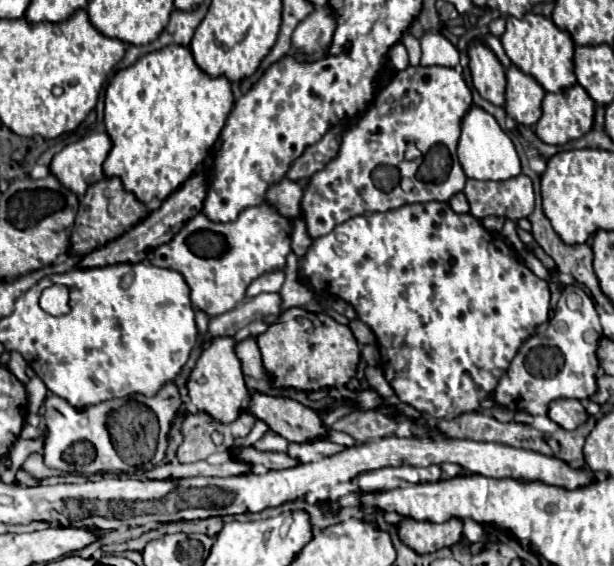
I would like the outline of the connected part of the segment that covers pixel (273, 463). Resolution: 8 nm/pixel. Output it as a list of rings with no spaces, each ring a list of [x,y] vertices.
[[[234,445],[234,447],[228,449],[228,455],[234,461],[248,463],[250,473],[266,473],[270,469],[288,469],[288,467],[298,465],[286,453],[264,453],[264,451],[258,451],[256,447],[238,447],[238,445]]]

